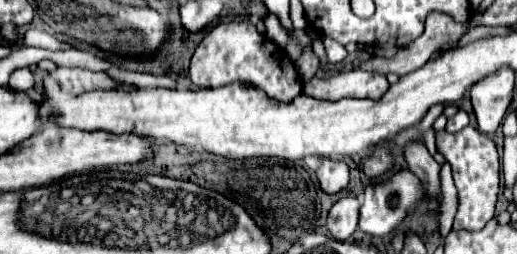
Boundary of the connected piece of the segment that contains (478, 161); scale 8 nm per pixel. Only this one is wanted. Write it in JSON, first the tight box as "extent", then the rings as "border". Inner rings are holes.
{"extent":[436,126,500,230],"border":[[[472,126],[450,134],[446,130],[436,132],[436,150],[452,166],[456,190],[458,190],[458,212],[454,218],[454,230],[480,230],[488,220],[494,218],[498,192],[500,192],[500,160],[494,142]]]}

